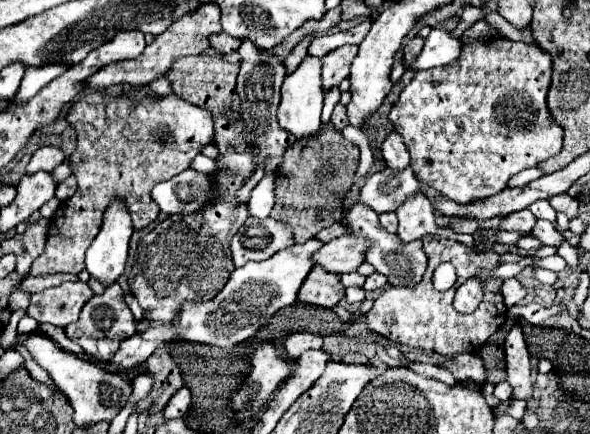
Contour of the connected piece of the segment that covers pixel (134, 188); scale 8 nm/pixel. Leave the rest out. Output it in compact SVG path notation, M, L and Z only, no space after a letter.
M97 91L79 97L69 109L67 121L77 131L77 147L69 157L77 191L63 201L49 223L45 251L33 261L29 275L81 273L85 251L101 229L103 213L113 199L121 199L131 215L133 229L149 227L161 213L151 197L151 189L181 171L205 145L213 143L213 117L207 109L195 107L177 95L163 101L127 101L127 97L107 97Z

